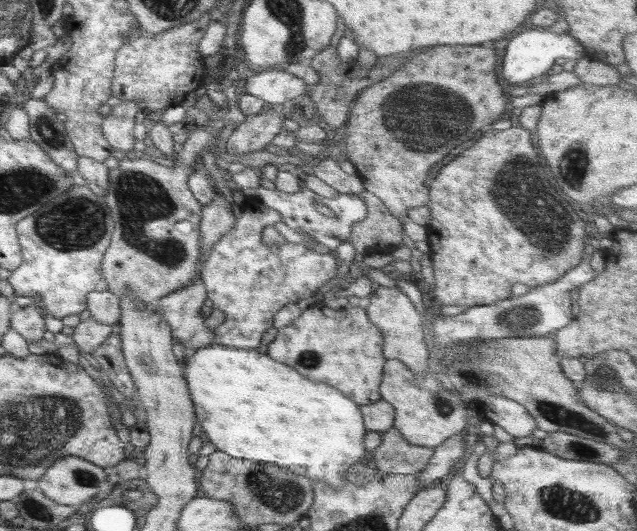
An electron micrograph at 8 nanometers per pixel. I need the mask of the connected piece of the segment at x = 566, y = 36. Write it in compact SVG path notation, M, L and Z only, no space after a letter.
M531 28L509 39L503 58L501 76L510 85L527 85L533 78L545 77L557 59L581 59L585 56L584 46L568 32L557 34L550 28Z

